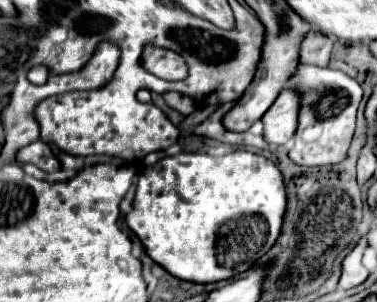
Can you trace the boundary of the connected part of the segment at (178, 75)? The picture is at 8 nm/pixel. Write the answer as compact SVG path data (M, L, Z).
M147 44L142 52L143 67L167 81L179 81L187 75L187 65L179 53Z

